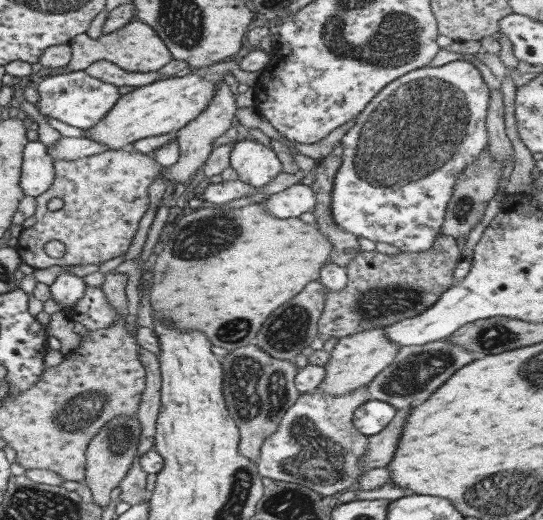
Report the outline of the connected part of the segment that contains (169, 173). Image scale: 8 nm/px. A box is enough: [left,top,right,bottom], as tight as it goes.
[159,81,238,186]

